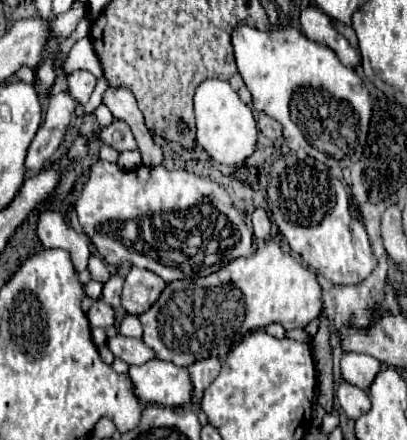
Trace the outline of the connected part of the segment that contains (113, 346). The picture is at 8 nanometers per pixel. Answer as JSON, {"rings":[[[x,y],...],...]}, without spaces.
{"rings":[[[116,335],[116,337],[108,339],[106,345],[110,347],[110,351],[116,357],[126,361],[128,365],[142,365],[142,363],[148,363],[150,359],[156,359],[154,349],[146,347],[146,343],[142,343],[142,339],[130,339],[124,335]]]}

